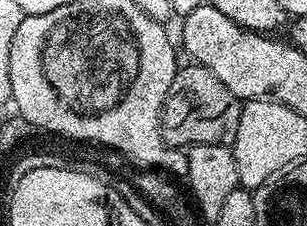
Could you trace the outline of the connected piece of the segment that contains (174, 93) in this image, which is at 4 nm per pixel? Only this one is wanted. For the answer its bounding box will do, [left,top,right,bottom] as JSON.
[161,64,243,148]

